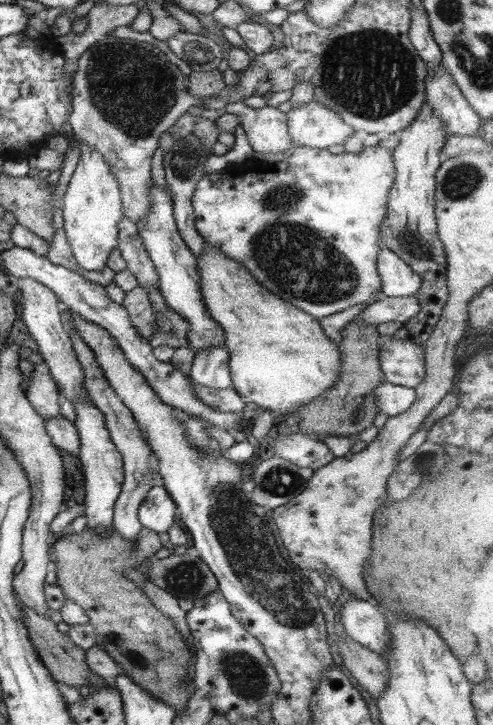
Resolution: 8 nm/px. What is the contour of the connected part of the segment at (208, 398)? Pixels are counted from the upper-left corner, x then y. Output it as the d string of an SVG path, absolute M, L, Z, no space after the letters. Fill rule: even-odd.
M188 377L188 382L190 382L190 388L196 392L196 396L204 404L212 406L216 412L240 413L246 406L246 402L242 400L243 396L240 396L234 389L215 389L200 385L190 377Z

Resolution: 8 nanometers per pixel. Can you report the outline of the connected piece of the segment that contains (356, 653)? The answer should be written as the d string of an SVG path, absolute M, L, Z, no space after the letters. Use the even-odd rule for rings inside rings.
M348 635L337 640L339 652L343 656L344 666L350 670L350 674L358 680L365 690L372 694L374 699L378 699L388 683L388 666L382 656L376 651L362 647L360 643L354 641Z

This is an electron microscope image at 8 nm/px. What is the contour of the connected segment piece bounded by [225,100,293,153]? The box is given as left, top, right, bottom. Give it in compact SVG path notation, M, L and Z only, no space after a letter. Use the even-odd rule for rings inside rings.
M244 100L226 105L226 112L240 116L246 138L255 152L284 152L292 147L287 114L272 106L252 108Z

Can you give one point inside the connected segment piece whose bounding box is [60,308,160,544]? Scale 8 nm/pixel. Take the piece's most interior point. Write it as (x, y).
(139, 474)

